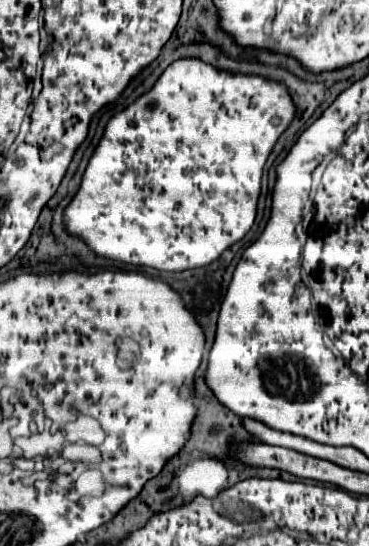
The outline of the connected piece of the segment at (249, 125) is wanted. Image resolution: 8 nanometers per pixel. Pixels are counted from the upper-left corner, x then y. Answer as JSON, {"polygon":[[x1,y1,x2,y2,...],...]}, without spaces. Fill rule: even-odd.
{"polygon":[[183,57,173,61,163,75,155,81,155,85,145,91,141,97,137,97,127,109,115,113,103,131,101,141,95,147,95,153,89,159,89,165,83,173,81,187,69,201,69,205,63,211,63,227,65,231,81,239,95,255,105,259,115,259,121,263,141,265,141,267,153,267,159,271,185,271,185,269,197,269,213,263,227,251,231,245,241,241,247,231,253,227,255,215,257,215,257,201,261,195,261,179,263,179,263,167,267,163,267,157,271,155,277,139,285,133,285,129,291,125,291,121,297,115,295,101,287,89,285,83,265,79,259,75,245,75,245,73,231,73,217,69,215,65,203,61,201,57]]}

